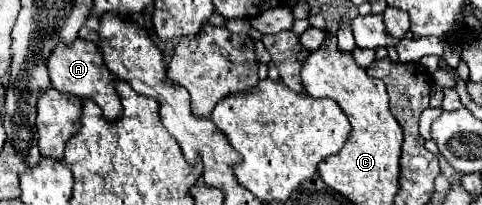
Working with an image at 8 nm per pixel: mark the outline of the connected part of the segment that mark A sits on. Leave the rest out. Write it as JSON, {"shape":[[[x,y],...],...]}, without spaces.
{"shape":[[[76,38],[72,46],[58,44],[48,58],[48,70],[50,70],[52,86],[56,90],[78,96],[78,98],[92,98],[102,108],[106,120],[118,120],[118,116],[122,112],[122,104],[120,104],[120,96],[116,92],[116,78],[108,70],[106,62],[102,58],[102,52],[94,42]]]}

